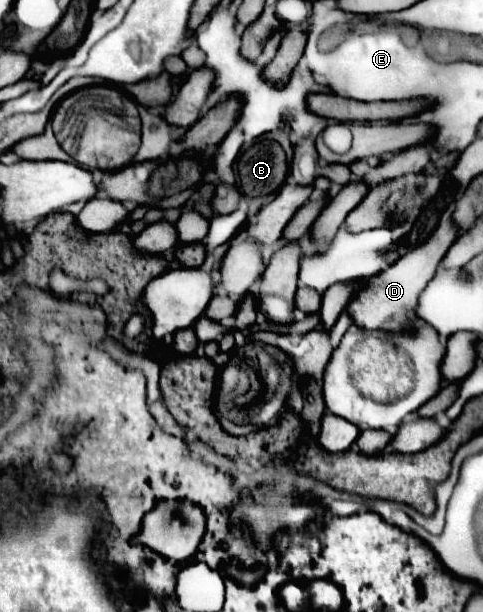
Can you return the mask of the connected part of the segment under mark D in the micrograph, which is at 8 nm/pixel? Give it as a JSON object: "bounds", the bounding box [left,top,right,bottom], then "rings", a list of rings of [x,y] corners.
{"bounds":[345,221,457,331],"rings":[[[447,221],[431,235],[431,239],[427,243],[407,251],[393,265],[389,265],[375,277],[366,278],[369,289],[355,295],[345,309],[345,313],[351,317],[353,325],[357,325],[361,329],[371,329],[371,331],[373,329],[399,331],[399,329],[407,327],[407,315],[415,311],[419,293],[425,289],[425,285],[431,281],[431,277],[435,277],[439,261],[443,259],[443,255],[447,253],[447,249],[451,247],[451,243],[455,239],[457,239],[457,227],[453,221]]]}

